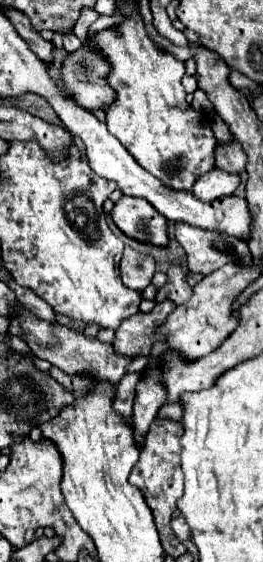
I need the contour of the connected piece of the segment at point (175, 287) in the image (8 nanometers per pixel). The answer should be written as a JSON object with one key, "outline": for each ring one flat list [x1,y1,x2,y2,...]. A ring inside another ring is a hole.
{"outline":[[171,264,167,270,167,284,157,292,157,302,173,300,175,304,185,304,191,298,193,288,187,282,187,274,179,264]]}

